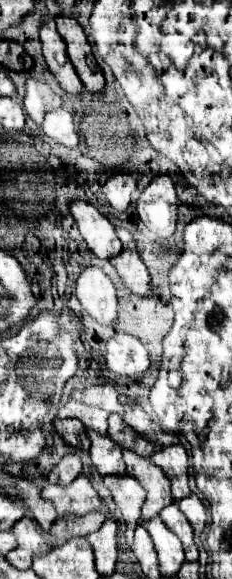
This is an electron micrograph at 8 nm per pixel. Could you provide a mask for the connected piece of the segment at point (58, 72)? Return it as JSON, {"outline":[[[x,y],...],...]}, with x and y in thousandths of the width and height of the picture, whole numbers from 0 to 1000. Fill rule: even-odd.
{"outline":[[[185,40],[168,50],[168,64],[185,74],[185,98],[203,105],[203,116],[246,133],[263,154],[289,161],[341,161],[358,147],[323,126],[306,102],[289,102],[289,81],[263,60],[211,40]]]}

